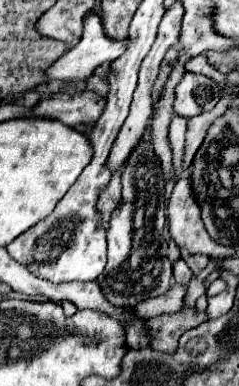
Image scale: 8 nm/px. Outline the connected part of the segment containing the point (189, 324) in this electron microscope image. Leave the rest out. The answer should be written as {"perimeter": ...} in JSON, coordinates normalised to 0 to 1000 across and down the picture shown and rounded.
{"perimeter":[[[762,801],[753,811],[728,811],[728,816],[678,816],[678,821],[619,826],[619,837],[603,842],[628,868],[628,894],[661,909],[720,915],[745,894],[753,868],[854,832],[862,832],[854,811],[820,811],[812,801]]]}

